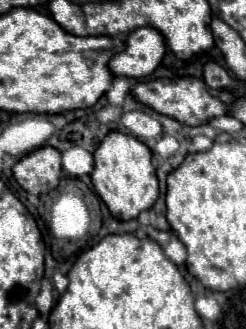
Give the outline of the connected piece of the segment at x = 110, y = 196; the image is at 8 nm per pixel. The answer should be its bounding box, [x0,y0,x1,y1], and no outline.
[92,132,158,220]

